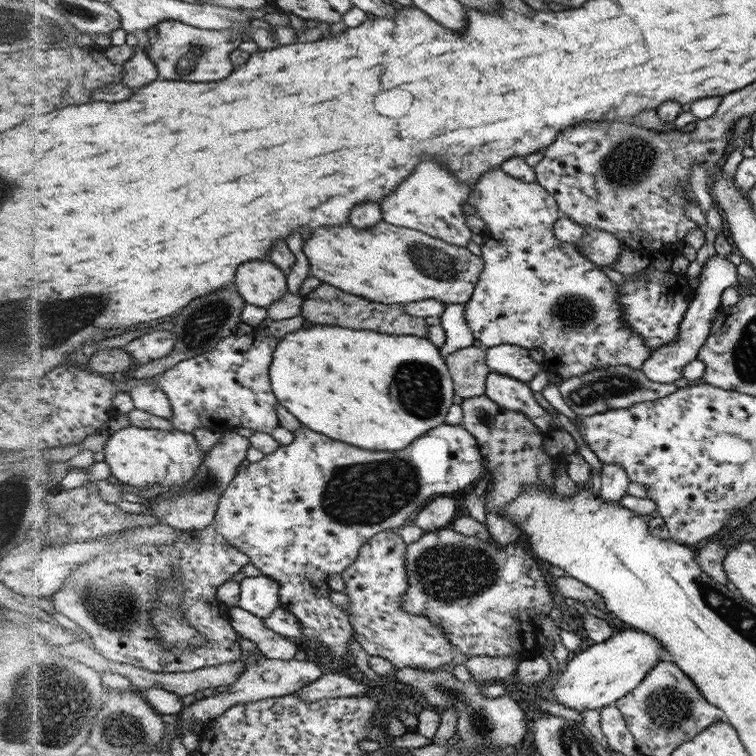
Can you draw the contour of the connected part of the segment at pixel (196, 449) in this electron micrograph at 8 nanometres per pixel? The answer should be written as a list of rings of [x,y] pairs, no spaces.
[[[130,425],[116,431],[105,445],[104,452],[106,461],[113,468],[113,477],[132,487],[132,490],[141,490],[144,488],[161,484],[162,490],[171,488],[171,486],[184,486],[201,472],[209,452],[202,450],[198,438],[192,433],[186,431],[173,431],[164,429],[151,429]]]

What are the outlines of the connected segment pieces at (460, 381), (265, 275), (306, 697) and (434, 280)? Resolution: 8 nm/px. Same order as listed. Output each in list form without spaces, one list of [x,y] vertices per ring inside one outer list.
[[[472,345],[457,350],[446,357],[446,362],[453,375],[458,396],[466,399],[485,394],[485,382],[490,370],[483,347]]]
[[[250,262],[236,274],[236,289],[251,305],[268,308],[287,293],[287,275],[275,262]]]
[[[323,674],[318,680],[297,690],[295,694],[304,702],[316,702],[323,698],[362,696],[371,687],[369,683],[352,680],[343,674]]]
[[[383,220],[364,230],[354,226],[318,228],[304,244],[304,254],[310,263],[308,274],[320,279],[322,283],[339,287],[350,294],[361,295],[361,298],[373,302],[404,306],[426,299],[436,299],[444,305],[464,305],[472,298],[479,277],[485,270],[484,258],[474,255],[468,247],[456,246],[422,231],[394,226]]]

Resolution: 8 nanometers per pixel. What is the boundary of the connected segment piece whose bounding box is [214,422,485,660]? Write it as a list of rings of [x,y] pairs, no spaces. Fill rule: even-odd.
[[[448,422],[438,425],[436,428],[429,430],[428,433],[424,433],[402,450],[364,450],[356,448],[350,443],[344,444],[344,442],[328,438],[324,434],[318,434],[318,431],[310,430],[306,426],[303,426],[294,434],[294,440],[290,444],[279,445],[274,454],[265,455],[261,461],[250,463],[239,471],[238,476],[231,482],[228,490],[221,498],[214,526],[216,526],[216,530],[219,530],[220,534],[226,536],[226,539],[233,546],[240,548],[249,557],[252,557],[252,563],[263,572],[263,575],[268,575],[278,580],[278,584],[281,586],[281,607],[292,612],[302,623],[303,636],[297,640],[301,647],[305,650],[315,649],[318,653],[325,652],[327,654],[326,660],[345,659],[348,653],[351,653],[349,646],[352,641],[356,640],[356,637],[354,636],[353,625],[349,621],[349,615],[345,614],[341,606],[336,606],[329,599],[332,592],[332,589],[327,584],[329,577],[333,574],[342,574],[345,569],[349,569],[349,566],[357,560],[360,548],[377,536],[378,533],[388,531],[388,528],[396,528],[396,526],[403,527],[406,518],[412,512],[416,512],[416,508],[420,508],[426,502],[430,502],[432,496],[440,496],[440,494],[448,496],[448,492],[456,492],[456,490],[460,491],[460,488],[468,488],[468,484],[472,484],[474,480],[479,480],[485,473],[485,459],[481,458],[480,443],[477,438],[474,438],[473,433],[466,430],[462,425],[457,424],[454,426],[448,424]]]

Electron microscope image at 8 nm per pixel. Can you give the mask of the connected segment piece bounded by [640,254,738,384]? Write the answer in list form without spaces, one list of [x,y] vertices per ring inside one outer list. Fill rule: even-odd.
[[[717,254],[706,261],[706,265],[699,275],[700,285],[695,291],[694,301],[690,304],[689,310],[684,316],[684,321],[680,324],[681,328],[677,339],[673,344],[661,346],[660,349],[652,352],[649,360],[640,368],[646,378],[664,384],[682,384],[684,367],[697,359],[707,338],[710,337],[714,320],[722,307],[721,294],[726,288],[733,287],[736,284],[737,277],[737,266],[731,263],[729,259],[725,259],[724,256]]]

